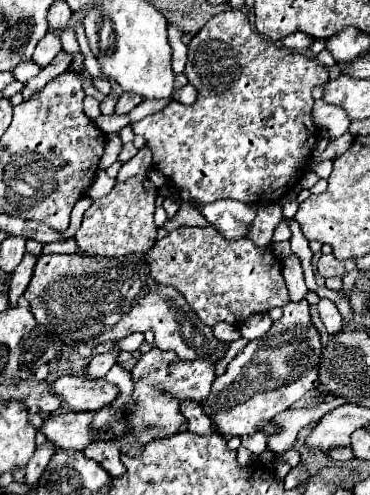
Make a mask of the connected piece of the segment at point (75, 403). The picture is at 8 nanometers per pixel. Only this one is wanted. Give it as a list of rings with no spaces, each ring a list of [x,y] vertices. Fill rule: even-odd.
[[[63,375],[53,383],[53,391],[71,411],[97,411],[115,401],[119,389],[105,379],[81,379]]]

